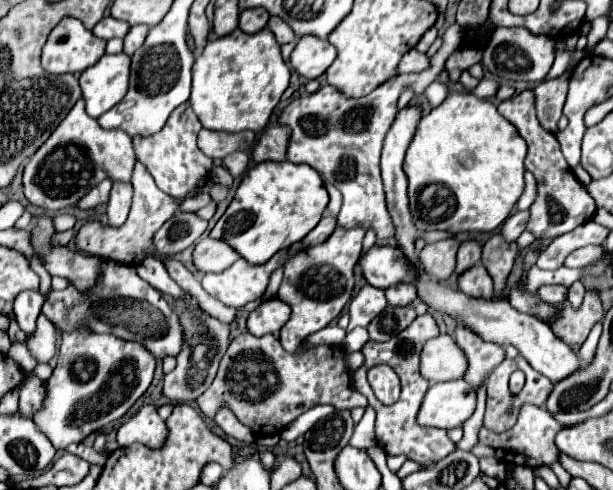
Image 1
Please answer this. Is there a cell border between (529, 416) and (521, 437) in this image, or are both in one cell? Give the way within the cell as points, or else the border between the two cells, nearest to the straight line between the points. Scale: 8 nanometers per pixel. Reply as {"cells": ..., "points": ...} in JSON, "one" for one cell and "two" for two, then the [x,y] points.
{"cells":"one","points":[[527,427]]}

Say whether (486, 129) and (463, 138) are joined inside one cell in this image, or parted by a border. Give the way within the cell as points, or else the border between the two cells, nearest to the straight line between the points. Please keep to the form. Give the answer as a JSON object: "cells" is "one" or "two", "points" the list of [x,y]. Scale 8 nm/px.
{"cells":"one","points":[[475,135]]}

